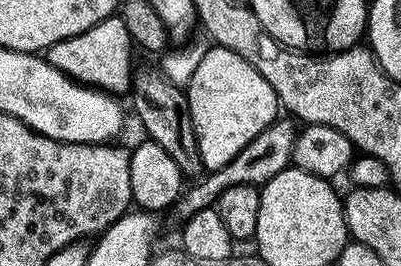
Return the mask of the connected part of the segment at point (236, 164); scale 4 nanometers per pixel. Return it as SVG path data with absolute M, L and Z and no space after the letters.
M282 117L276 119L265 131L259 133L237 154L237 156L222 167L220 170L210 171L202 177L199 183L191 185L180 195L173 207L173 212L180 217L180 221L186 221L199 210L210 209L218 200L225 188L231 188L234 184L245 184L262 186L288 169L292 163L292 150L296 144L296 136L299 128L294 119Z

